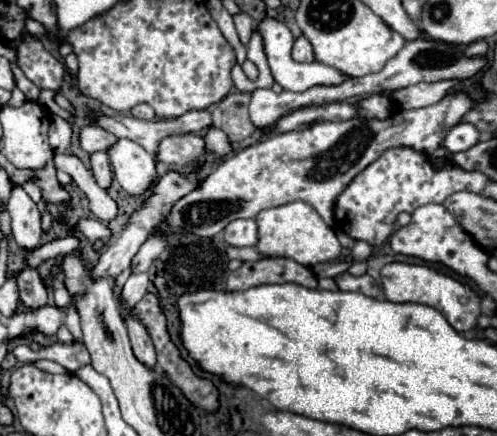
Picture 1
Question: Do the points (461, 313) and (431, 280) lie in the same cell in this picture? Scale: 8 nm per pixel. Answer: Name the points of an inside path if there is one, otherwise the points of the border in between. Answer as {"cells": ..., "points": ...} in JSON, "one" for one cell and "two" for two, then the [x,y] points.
{"cells":"one","points":[[444,297]]}

